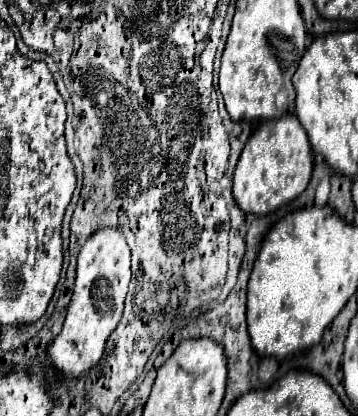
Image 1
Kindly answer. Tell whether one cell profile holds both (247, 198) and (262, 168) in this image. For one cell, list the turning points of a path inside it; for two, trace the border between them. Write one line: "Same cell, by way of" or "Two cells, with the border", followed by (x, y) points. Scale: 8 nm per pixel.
Same cell, by way of (252, 182)

